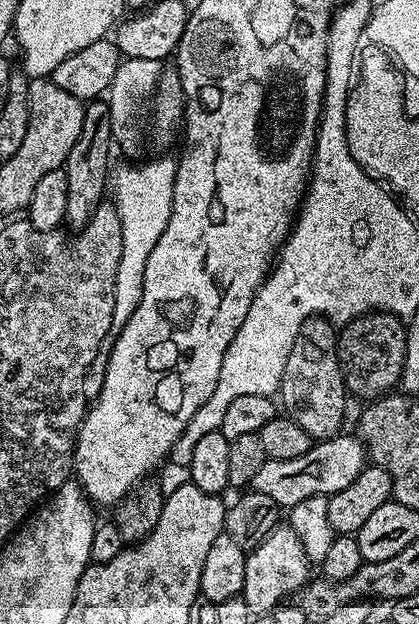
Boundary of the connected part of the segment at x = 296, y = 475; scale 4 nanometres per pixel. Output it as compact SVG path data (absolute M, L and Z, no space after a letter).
M341 434L331 436L328 440L313 443L312 449L302 458L286 458L285 460L265 459L262 470L254 474L250 488L258 494L267 494L281 509L292 508L305 498L315 496L333 496L338 490L346 490L354 478L366 467L366 453L359 435Z

